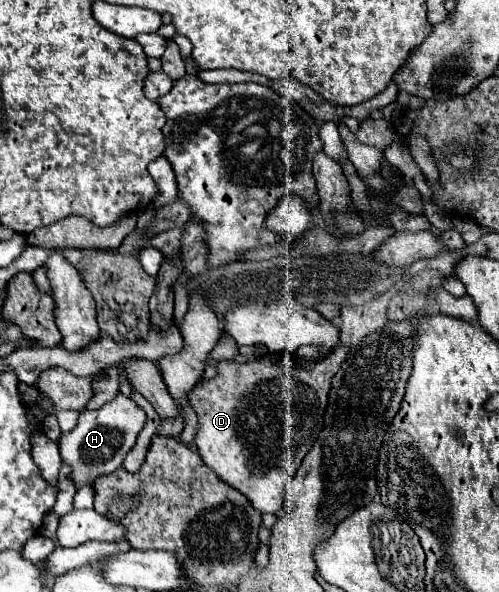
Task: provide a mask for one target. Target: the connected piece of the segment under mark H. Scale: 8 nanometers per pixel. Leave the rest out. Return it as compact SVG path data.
M118 394L112 402L104 404L94 412L84 410L78 418L76 428L62 434L58 440L62 464L70 466L72 470L70 478L74 486L76 488L90 486L96 482L96 478L118 470L124 462L124 456L132 450L136 436L144 424L146 424L146 414L124 394Z

